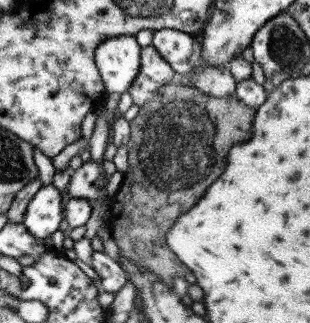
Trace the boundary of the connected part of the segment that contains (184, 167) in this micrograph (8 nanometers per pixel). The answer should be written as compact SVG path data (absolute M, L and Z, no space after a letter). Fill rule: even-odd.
M170 81L154 92L139 106L138 115L129 122L130 134L127 147L128 168L123 173L119 191L109 198L110 235L117 245L120 256L156 274L168 289L173 279L186 275L186 267L172 255L165 244L165 235L180 213L188 211L206 191L206 187L222 173L226 165L226 153L232 145L250 139L255 109L243 104L234 93L214 97L197 90L192 85Z

